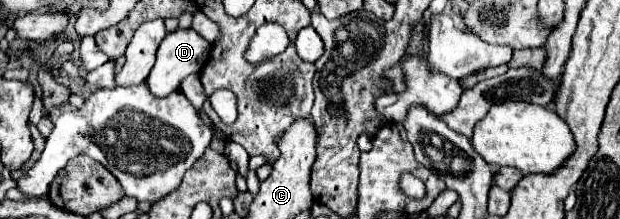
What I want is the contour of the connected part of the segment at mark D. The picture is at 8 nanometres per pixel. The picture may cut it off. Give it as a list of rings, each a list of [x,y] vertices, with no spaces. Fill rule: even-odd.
[[[178,29],[174,33],[170,33],[166,37],[166,41],[160,43],[156,65],[152,67],[152,71],[146,79],[146,85],[148,85],[150,93],[154,93],[154,97],[168,97],[172,91],[176,91],[180,87],[180,83],[186,75],[198,73],[204,67],[204,63],[208,59],[208,53],[210,53],[210,43],[206,39],[202,39],[196,31]]]

